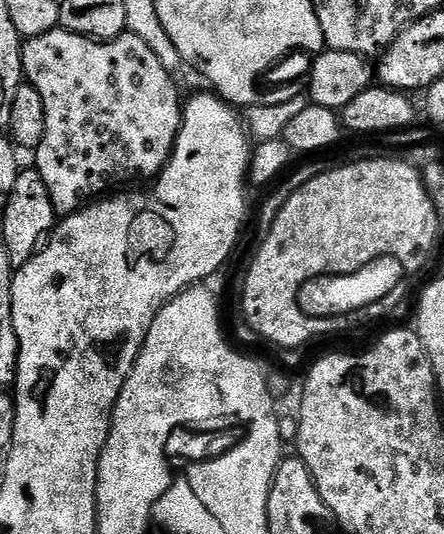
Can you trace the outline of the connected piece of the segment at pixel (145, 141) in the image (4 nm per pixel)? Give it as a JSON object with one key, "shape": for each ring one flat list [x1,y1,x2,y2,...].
{"shape":[[58,26,52,28,47,34,28,37,22,43,21,49,23,50,23,70,25,71,26,81,33,84,35,90,39,90,39,94,43,98,45,113,47,114,45,137,41,145,35,149,35,156,37,156,35,167,51,194,51,202,58,217,64,218,70,216,73,212,84,208,86,204,98,199,102,194,108,193,118,186,132,185,129,184,132,180,141,179,145,180,144,182,152,181,163,171,169,161,169,155,173,153,173,147,175,146,177,135,181,129,183,96,177,93,177,84,173,81,176,80,174,73,165,69,163,62,159,62,159,58,155,58,154,52,140,38,126,34,115,38,111,42,92,40,86,36,71,34,67,29]]}

